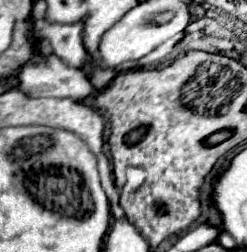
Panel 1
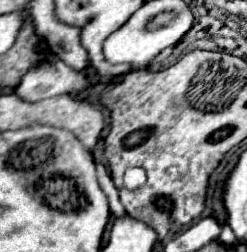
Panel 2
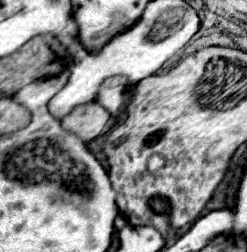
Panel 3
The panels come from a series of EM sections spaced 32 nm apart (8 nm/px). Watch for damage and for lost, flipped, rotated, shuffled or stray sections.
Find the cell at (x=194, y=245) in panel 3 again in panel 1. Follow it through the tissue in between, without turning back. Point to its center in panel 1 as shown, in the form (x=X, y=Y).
(x=199, y=238)

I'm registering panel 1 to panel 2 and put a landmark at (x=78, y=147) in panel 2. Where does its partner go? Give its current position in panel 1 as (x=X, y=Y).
(x=83, y=145)

